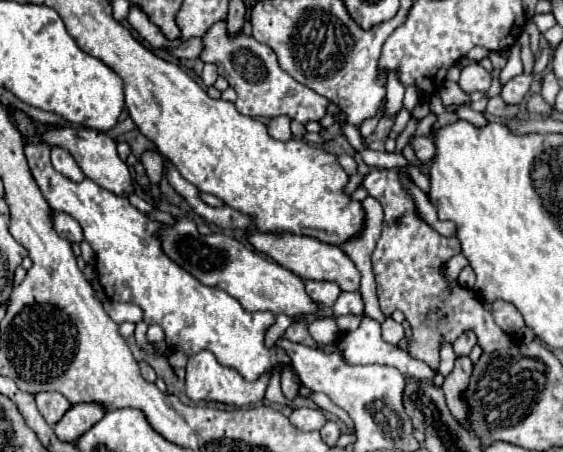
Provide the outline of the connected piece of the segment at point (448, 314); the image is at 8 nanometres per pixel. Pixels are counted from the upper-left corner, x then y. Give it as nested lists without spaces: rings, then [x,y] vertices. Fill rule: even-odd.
[[[406,168],[392,170],[372,170],[366,174],[362,186],[372,198],[376,198],[384,208],[384,228],[382,236],[372,254],[376,288],[380,308],[386,316],[394,310],[404,312],[412,326],[412,338],[398,342],[398,348],[408,352],[412,358],[426,362],[432,370],[440,366],[442,342],[454,344],[464,332],[474,332],[478,336],[478,346],[484,352],[494,352],[514,346],[518,340],[506,334],[492,318],[492,314],[482,306],[480,296],[474,290],[460,288],[456,280],[448,282],[444,274],[444,264],[462,252],[458,238],[444,238],[432,230],[418,214],[414,200],[408,196],[400,182],[400,174],[408,174]]]

